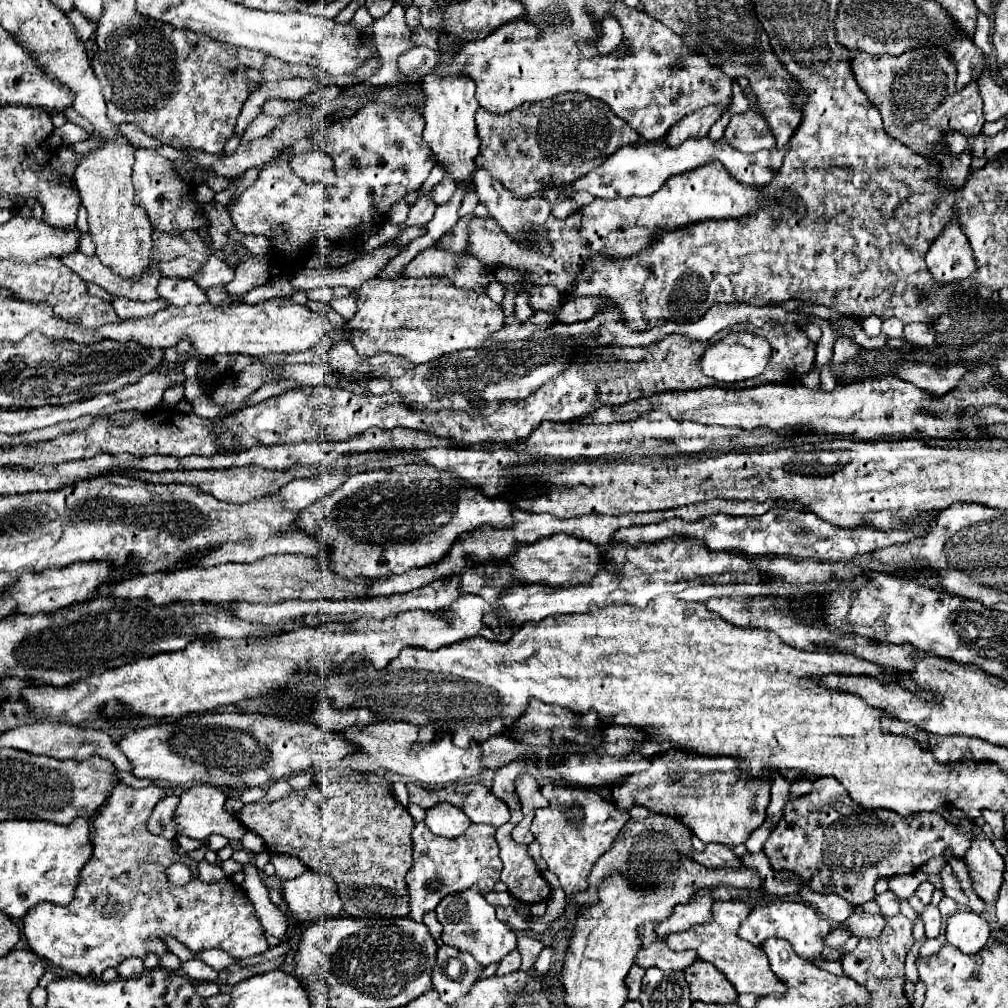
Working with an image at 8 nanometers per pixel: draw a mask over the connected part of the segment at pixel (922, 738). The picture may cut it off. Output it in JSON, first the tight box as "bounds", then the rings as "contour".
{"bounds":[882,715,928,747],"contour":[[[886,715],[886,719],[882,721],[882,725],[884,725],[884,731],[896,733],[896,735],[908,733],[910,737],[916,737],[920,741],[920,745],[924,745],[924,747],[928,743],[928,733],[922,731],[922,729],[918,729],[918,727],[914,727],[914,725],[910,725],[910,723],[904,723],[904,721],[898,721],[898,719],[892,719],[892,717]]]}

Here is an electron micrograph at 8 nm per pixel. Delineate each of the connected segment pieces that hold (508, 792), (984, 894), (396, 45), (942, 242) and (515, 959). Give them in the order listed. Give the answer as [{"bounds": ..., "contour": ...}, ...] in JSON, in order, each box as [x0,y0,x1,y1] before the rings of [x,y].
[{"bounds":[492,765,532,825],"contour":[[[506,765],[502,769],[496,771],[496,777],[494,777],[494,787],[492,787],[492,793],[496,793],[496,797],[500,797],[508,809],[510,809],[510,823],[512,825],[518,825],[522,821],[522,813],[520,813],[520,801],[518,801],[518,795],[514,791],[514,779],[524,773],[524,771],[530,771],[532,765]]]},{"bounds":[966,831,1004,903],"contour":[[[980,831],[980,837],[972,837],[972,847],[968,849],[966,867],[974,881],[976,895],[986,903],[996,903],[1000,885],[1004,883],[1004,859],[994,849],[992,841]]]},{"bounds":[366,3,414,79],"contour":[[[396,3],[388,15],[374,19],[374,23],[370,27],[366,27],[366,31],[372,35],[372,41],[382,59],[380,73],[386,73],[388,79],[394,77],[394,61],[398,59],[398,55],[402,55],[414,47],[414,41],[410,39],[410,29],[404,21],[404,13],[406,13],[404,7],[400,3]]]},{"bounds":[926,221,976,283],"contour":[[[950,221],[934,239],[926,255],[926,263],[930,273],[944,283],[966,279],[976,271],[972,249],[956,221]]]},{"bounds":[496,951,520,975],"contour":[[[512,951],[508,957],[504,957],[504,961],[498,963],[496,975],[506,975],[506,973],[512,973],[512,971],[518,971],[518,969],[520,969],[520,953]]]}]

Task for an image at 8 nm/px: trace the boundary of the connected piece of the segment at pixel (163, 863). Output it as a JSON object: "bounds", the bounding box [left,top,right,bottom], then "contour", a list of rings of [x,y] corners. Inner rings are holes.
{"bounds":[24,783,270,979],"contour":[[[120,783],[114,787],[110,799],[96,815],[94,853],[82,869],[82,881],[76,887],[76,897],[70,901],[70,905],[38,903],[24,917],[24,937],[36,955],[62,967],[64,971],[72,971],[80,977],[100,979],[104,969],[118,967],[128,957],[144,957],[148,953],[146,939],[150,935],[156,935],[160,939],[164,935],[172,935],[194,953],[206,949],[222,949],[234,959],[248,959],[270,949],[260,919],[254,911],[254,905],[238,885],[234,885],[230,878],[225,878],[225,883],[200,881],[196,861],[192,861],[190,857],[174,855],[172,841],[152,835],[146,829],[146,821],[154,805],[164,795],[164,789],[156,785],[150,785],[146,789],[132,789]],[[172,863],[182,863],[190,869],[192,879],[186,885],[172,885],[168,881],[166,869]]]}

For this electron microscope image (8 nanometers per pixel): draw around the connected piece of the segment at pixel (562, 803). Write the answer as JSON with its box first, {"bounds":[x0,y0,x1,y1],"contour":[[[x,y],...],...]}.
{"bounds":[532,783,630,897],"contour":[[[548,783],[542,787],[542,795],[550,801],[550,805],[536,811],[532,833],[540,843],[542,859],[546,861],[548,869],[558,875],[562,889],[570,897],[588,889],[590,869],[594,867],[596,859],[612,847],[622,825],[630,819],[630,813],[620,809],[610,797],[576,785]]]}

